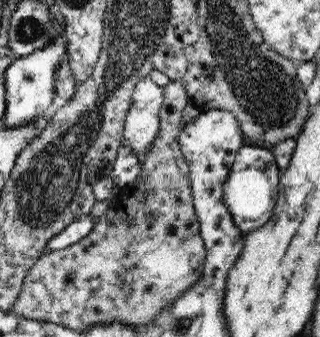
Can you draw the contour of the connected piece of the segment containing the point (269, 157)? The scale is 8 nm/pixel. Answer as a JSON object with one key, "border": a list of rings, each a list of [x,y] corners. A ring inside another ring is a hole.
{"border":[[[242,145],[223,184],[223,201],[238,230],[247,234],[270,220],[280,192],[281,173],[271,149]]]}

